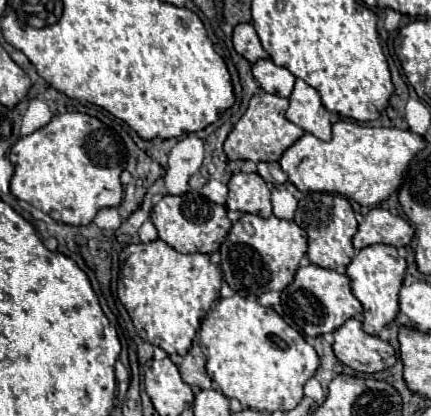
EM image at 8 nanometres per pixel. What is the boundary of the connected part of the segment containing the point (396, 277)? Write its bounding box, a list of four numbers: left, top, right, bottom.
[347,245,407,335]

